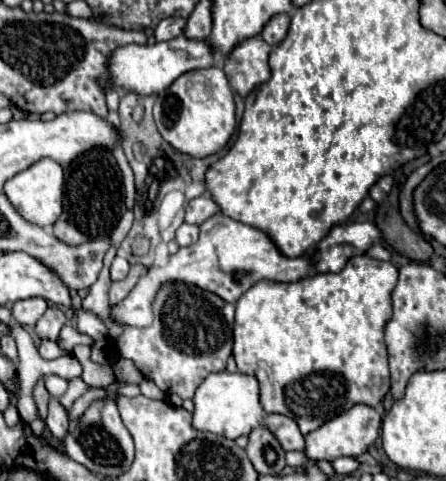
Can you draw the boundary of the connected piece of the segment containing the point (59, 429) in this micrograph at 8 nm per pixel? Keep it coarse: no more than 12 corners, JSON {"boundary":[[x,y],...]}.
{"boundary":[[49,399],[47,429],[61,441],[69,429],[67,409]]}

